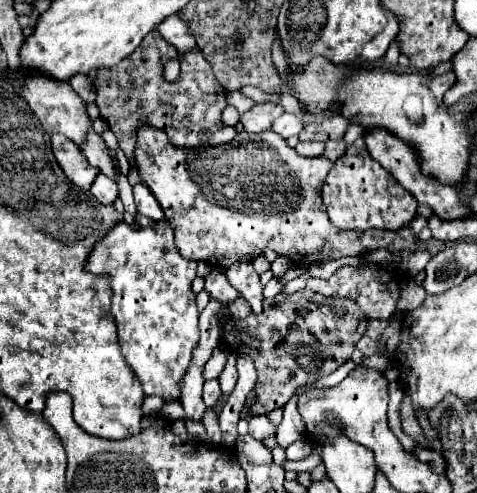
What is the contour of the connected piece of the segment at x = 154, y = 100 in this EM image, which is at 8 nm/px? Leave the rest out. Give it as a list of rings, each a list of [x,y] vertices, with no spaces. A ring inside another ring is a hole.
[[[158,31],[148,33],[140,43],[136,53],[128,55],[116,69],[100,69],[94,87],[98,93],[96,105],[100,115],[106,119],[110,131],[116,135],[120,149],[126,153],[132,163],[134,153],[134,137],[136,137],[136,121],[146,121],[162,131],[166,131],[168,139],[176,147],[196,149],[204,145],[224,145],[232,141],[238,131],[222,123],[222,109],[226,107],[226,91],[220,89],[212,67],[204,61],[200,49],[178,55],[174,45],[170,45]],[[180,57],[180,77],[174,83],[164,81],[162,69],[166,61]]]

